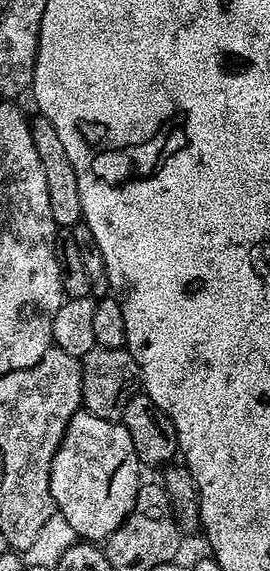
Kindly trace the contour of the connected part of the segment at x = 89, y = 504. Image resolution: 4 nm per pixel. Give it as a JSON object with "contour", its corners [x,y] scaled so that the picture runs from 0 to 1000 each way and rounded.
{"contour":[[[315,720],[281,722],[237,755],[185,820],[185,858],[204,893],[237,909],[252,909],[252,916],[267,916],[267,930],[307,949],[389,949],[393,942],[415,937],[415,930],[430,930],[430,923],[459,916],[504,881],[519,848],[511,821],[519,823],[519,809],[504,783],[489,783],[489,762],[474,762],[448,741],[370,734]]]}

